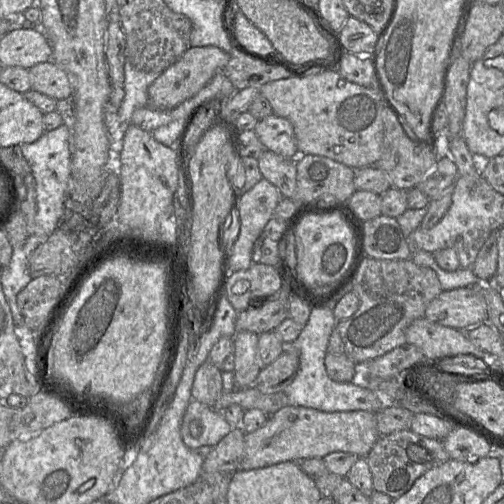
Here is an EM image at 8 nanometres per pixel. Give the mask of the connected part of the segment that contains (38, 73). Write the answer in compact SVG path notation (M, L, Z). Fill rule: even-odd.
M53 61L34 65L29 69L31 90L40 92L55 100L70 99L73 96L73 81Z

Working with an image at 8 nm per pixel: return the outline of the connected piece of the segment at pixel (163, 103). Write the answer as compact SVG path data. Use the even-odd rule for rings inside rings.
M215 46L190 47L171 66L165 69L148 87L148 105L168 110L196 95L218 72L222 72L230 54Z

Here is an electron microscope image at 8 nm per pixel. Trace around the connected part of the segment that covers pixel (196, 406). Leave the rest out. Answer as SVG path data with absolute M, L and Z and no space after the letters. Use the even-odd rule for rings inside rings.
M191 399L182 419L180 433L184 444L192 451L202 446L217 445L233 428L225 419L223 411L215 411L210 406ZM190 423L201 425L200 436L195 439L190 434Z

